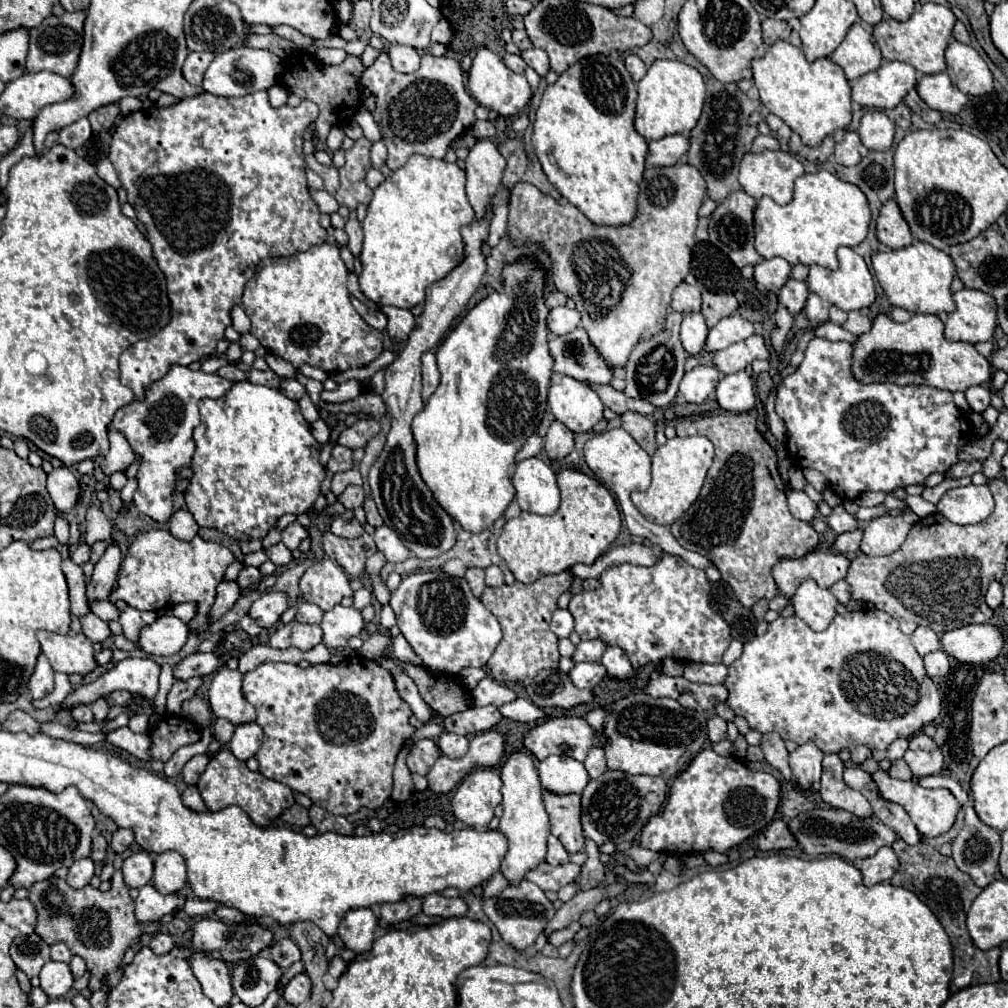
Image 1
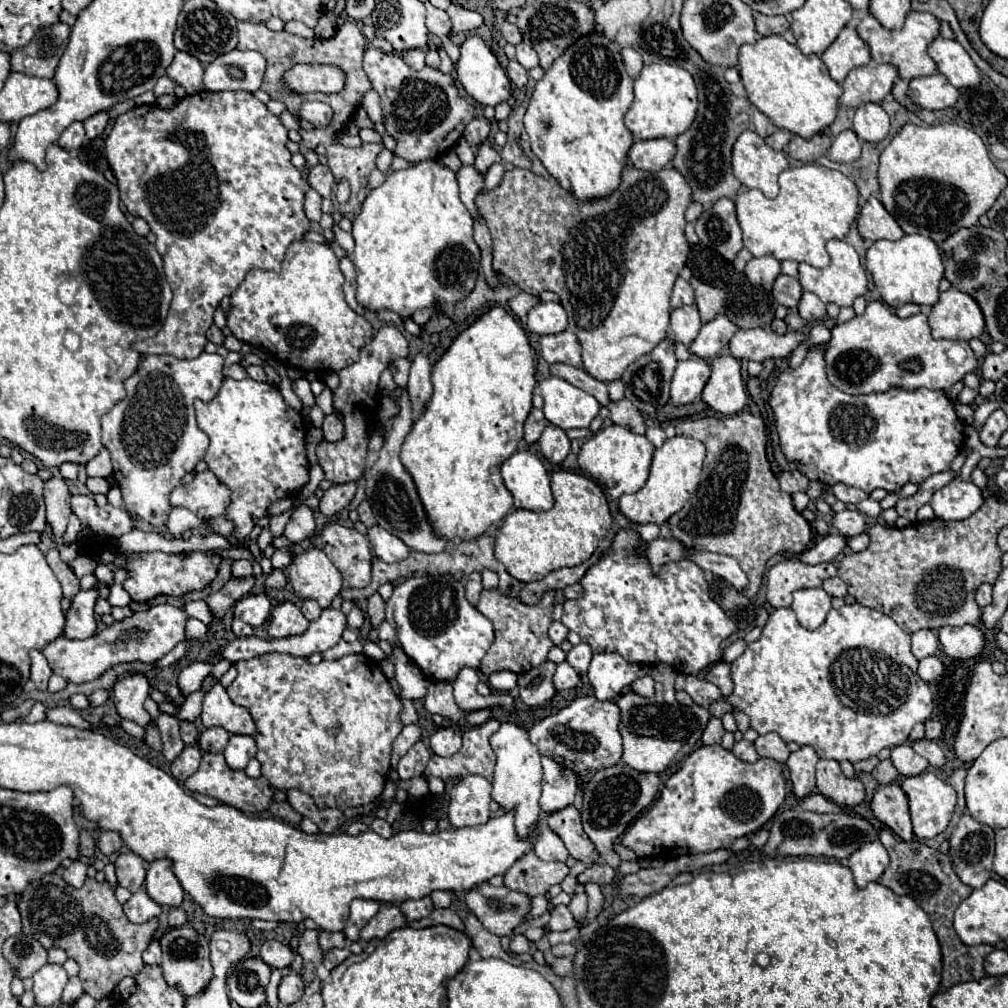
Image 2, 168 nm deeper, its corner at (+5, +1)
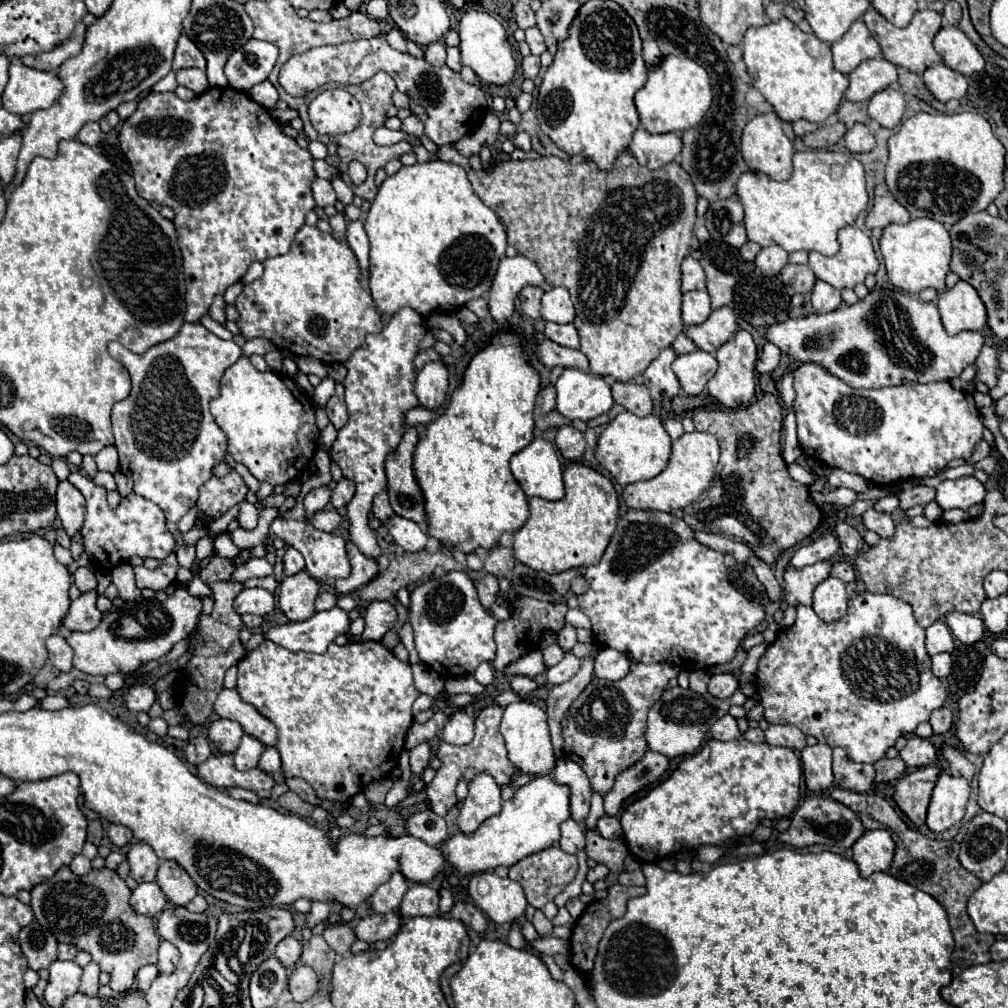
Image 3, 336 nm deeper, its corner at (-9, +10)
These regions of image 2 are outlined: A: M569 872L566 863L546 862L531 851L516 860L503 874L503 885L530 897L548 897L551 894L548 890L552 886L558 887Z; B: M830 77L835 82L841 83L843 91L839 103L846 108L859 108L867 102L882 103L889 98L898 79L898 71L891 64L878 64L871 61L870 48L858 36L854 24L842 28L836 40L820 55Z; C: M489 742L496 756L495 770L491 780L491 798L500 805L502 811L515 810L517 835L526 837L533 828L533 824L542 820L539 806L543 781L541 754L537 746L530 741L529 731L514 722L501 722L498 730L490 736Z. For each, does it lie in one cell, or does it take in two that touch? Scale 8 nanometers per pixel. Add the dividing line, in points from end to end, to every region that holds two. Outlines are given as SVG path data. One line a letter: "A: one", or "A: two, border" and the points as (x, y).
A: one
B: two, border (871, 62), (854, 67), (840, 82)
C: one

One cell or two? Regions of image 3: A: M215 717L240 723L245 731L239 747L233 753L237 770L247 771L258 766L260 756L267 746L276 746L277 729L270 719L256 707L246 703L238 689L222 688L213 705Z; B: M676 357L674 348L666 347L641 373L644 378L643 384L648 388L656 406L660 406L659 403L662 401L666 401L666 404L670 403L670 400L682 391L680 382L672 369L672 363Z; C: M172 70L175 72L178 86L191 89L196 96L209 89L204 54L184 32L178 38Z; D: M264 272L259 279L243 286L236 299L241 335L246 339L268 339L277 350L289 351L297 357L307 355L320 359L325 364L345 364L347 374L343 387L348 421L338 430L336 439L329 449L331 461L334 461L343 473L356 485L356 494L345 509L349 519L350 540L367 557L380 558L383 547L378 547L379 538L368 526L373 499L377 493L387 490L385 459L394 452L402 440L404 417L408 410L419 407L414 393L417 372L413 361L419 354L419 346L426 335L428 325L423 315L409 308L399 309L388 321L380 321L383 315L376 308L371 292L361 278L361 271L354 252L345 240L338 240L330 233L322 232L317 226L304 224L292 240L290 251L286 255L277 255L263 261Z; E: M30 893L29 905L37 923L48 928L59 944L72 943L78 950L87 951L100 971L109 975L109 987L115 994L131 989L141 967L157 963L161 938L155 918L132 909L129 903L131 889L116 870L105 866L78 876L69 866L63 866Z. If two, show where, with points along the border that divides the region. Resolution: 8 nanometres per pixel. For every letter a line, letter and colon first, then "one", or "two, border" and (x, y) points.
A: two, border (245, 734), (251, 734), (267, 745)
B: one
C: two, border (174, 71), (186, 67), (200, 68), (204, 71)
D: two, border (384, 322), (378, 332), (370, 333), (364, 339), (364, 345), (359, 347), (345, 364)
E: one

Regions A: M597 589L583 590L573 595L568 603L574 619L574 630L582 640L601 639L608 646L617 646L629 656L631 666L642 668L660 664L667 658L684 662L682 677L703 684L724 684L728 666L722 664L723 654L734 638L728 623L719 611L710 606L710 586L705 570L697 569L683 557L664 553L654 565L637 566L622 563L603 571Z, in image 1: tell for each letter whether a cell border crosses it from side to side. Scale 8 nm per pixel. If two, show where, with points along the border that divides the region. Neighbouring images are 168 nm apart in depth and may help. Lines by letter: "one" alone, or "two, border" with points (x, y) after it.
A: two, border (684, 662), (703, 662), (721, 663)

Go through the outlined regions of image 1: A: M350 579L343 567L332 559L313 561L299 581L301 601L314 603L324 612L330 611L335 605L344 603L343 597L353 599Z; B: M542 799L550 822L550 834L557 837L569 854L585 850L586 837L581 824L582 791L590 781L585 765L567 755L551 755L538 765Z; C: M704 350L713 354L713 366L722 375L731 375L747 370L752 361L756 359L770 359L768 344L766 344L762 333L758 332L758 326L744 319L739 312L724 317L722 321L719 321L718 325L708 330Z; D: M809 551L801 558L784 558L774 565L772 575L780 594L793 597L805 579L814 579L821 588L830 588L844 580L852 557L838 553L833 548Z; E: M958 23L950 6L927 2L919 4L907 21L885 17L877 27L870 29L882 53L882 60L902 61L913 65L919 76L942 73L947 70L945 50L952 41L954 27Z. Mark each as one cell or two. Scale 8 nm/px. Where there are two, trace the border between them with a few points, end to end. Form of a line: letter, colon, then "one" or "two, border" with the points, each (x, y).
A: one
B: two, border (542, 790), (548, 789), (557, 793), (576, 792), (581, 794)
C: two, border (758, 332), (751, 334), (745, 339), (728, 344), (724, 348), (716, 349), (712, 353)
D: one
E: one

